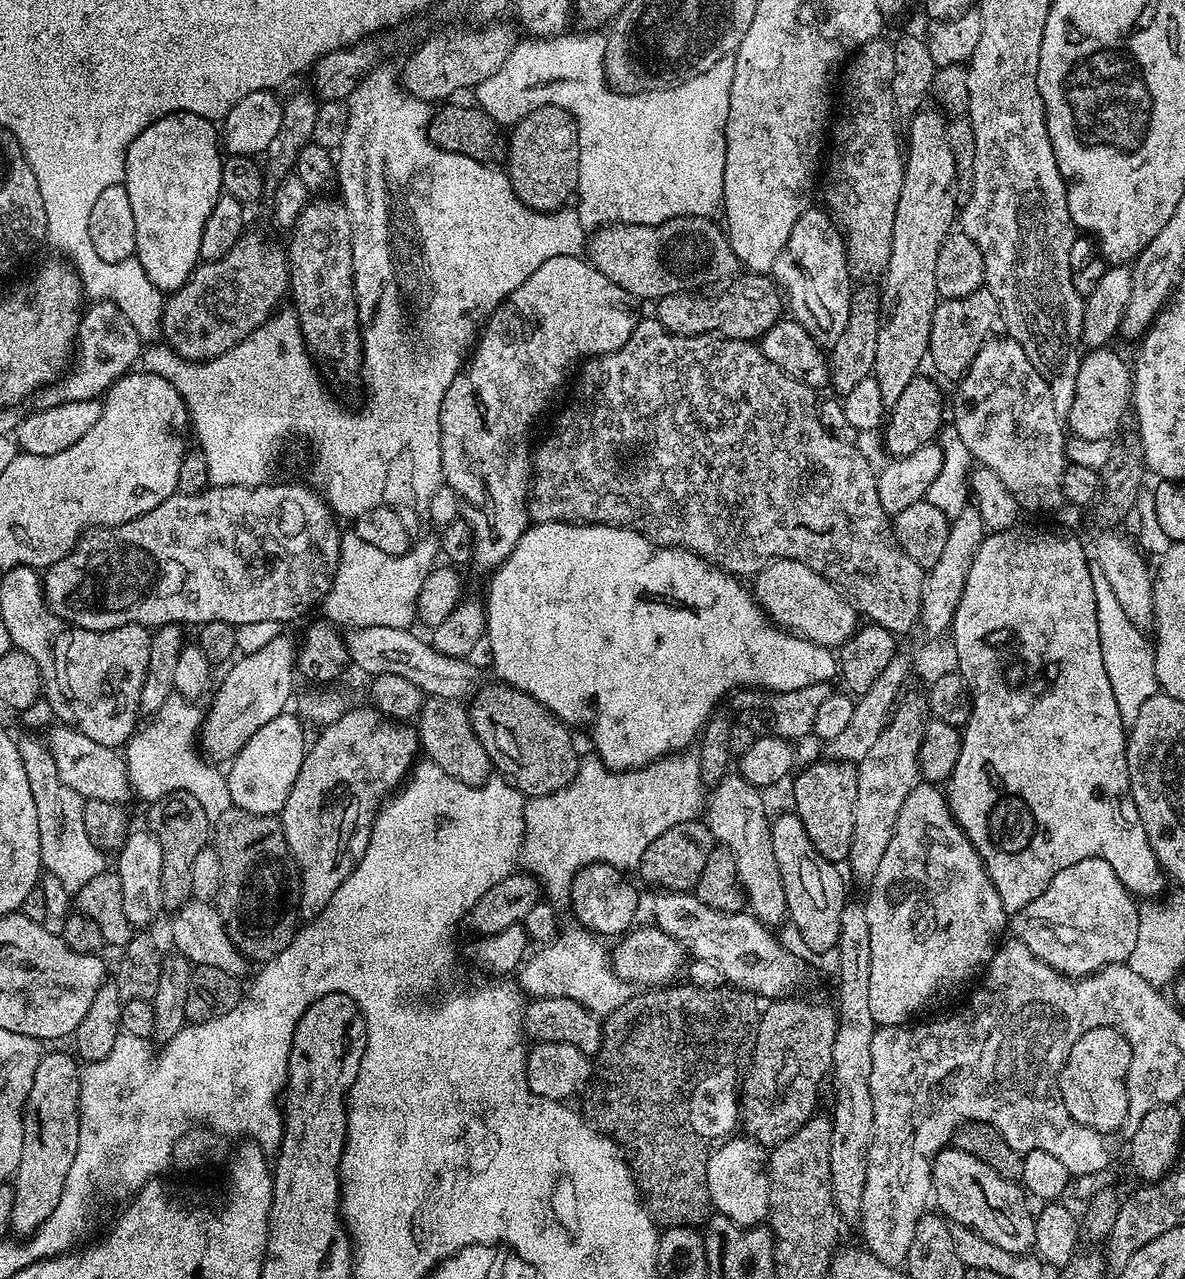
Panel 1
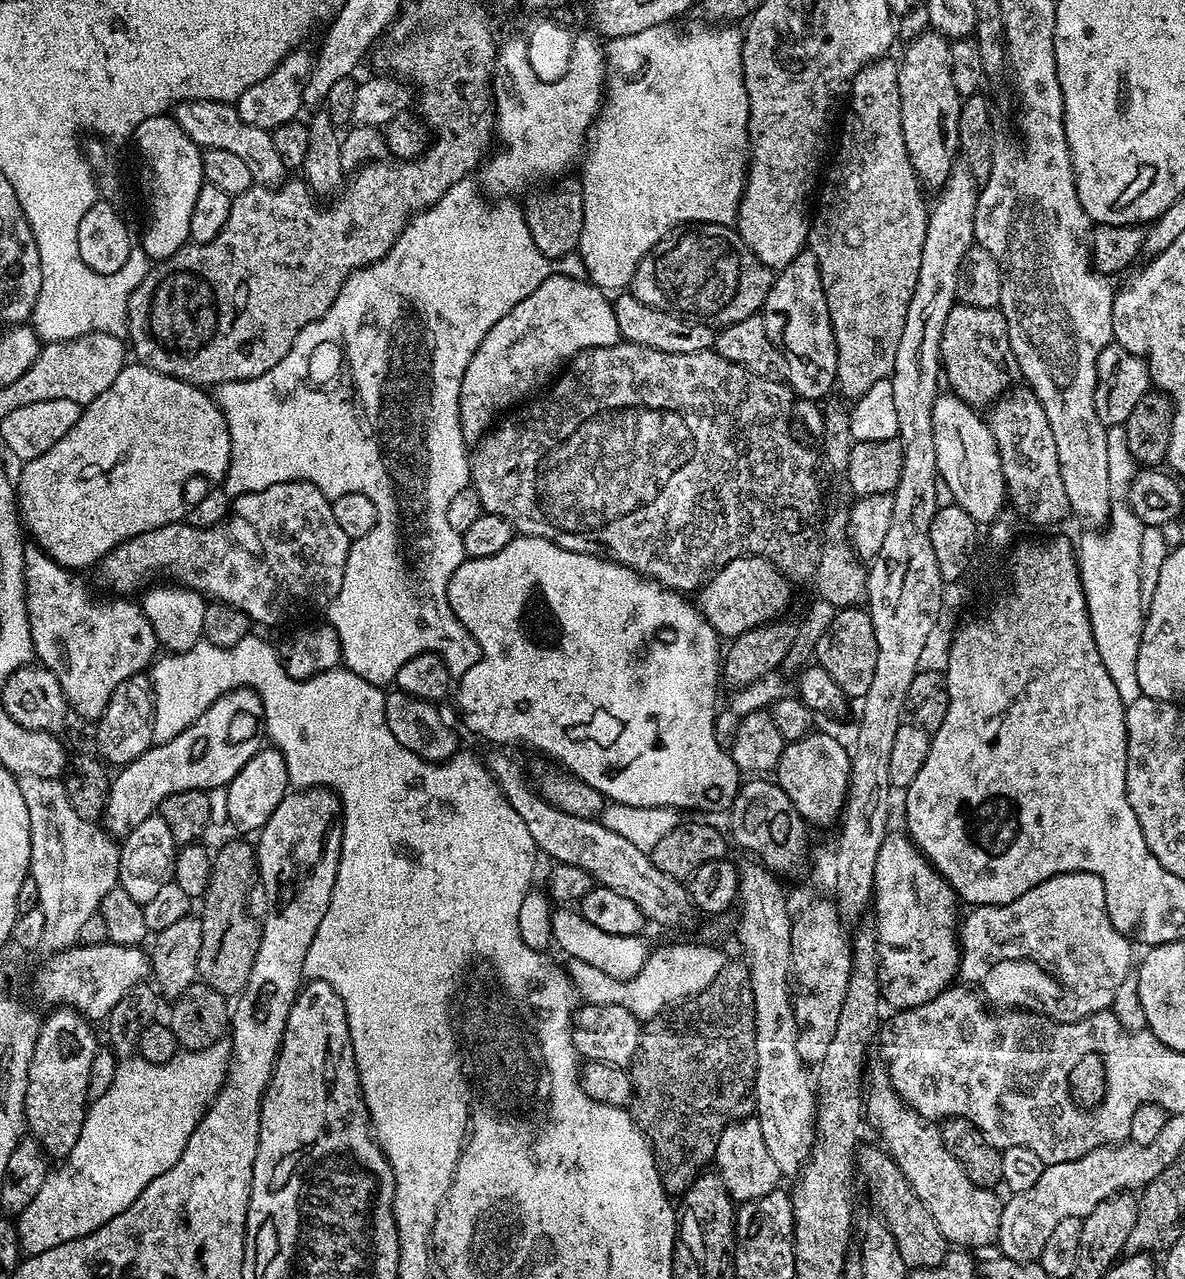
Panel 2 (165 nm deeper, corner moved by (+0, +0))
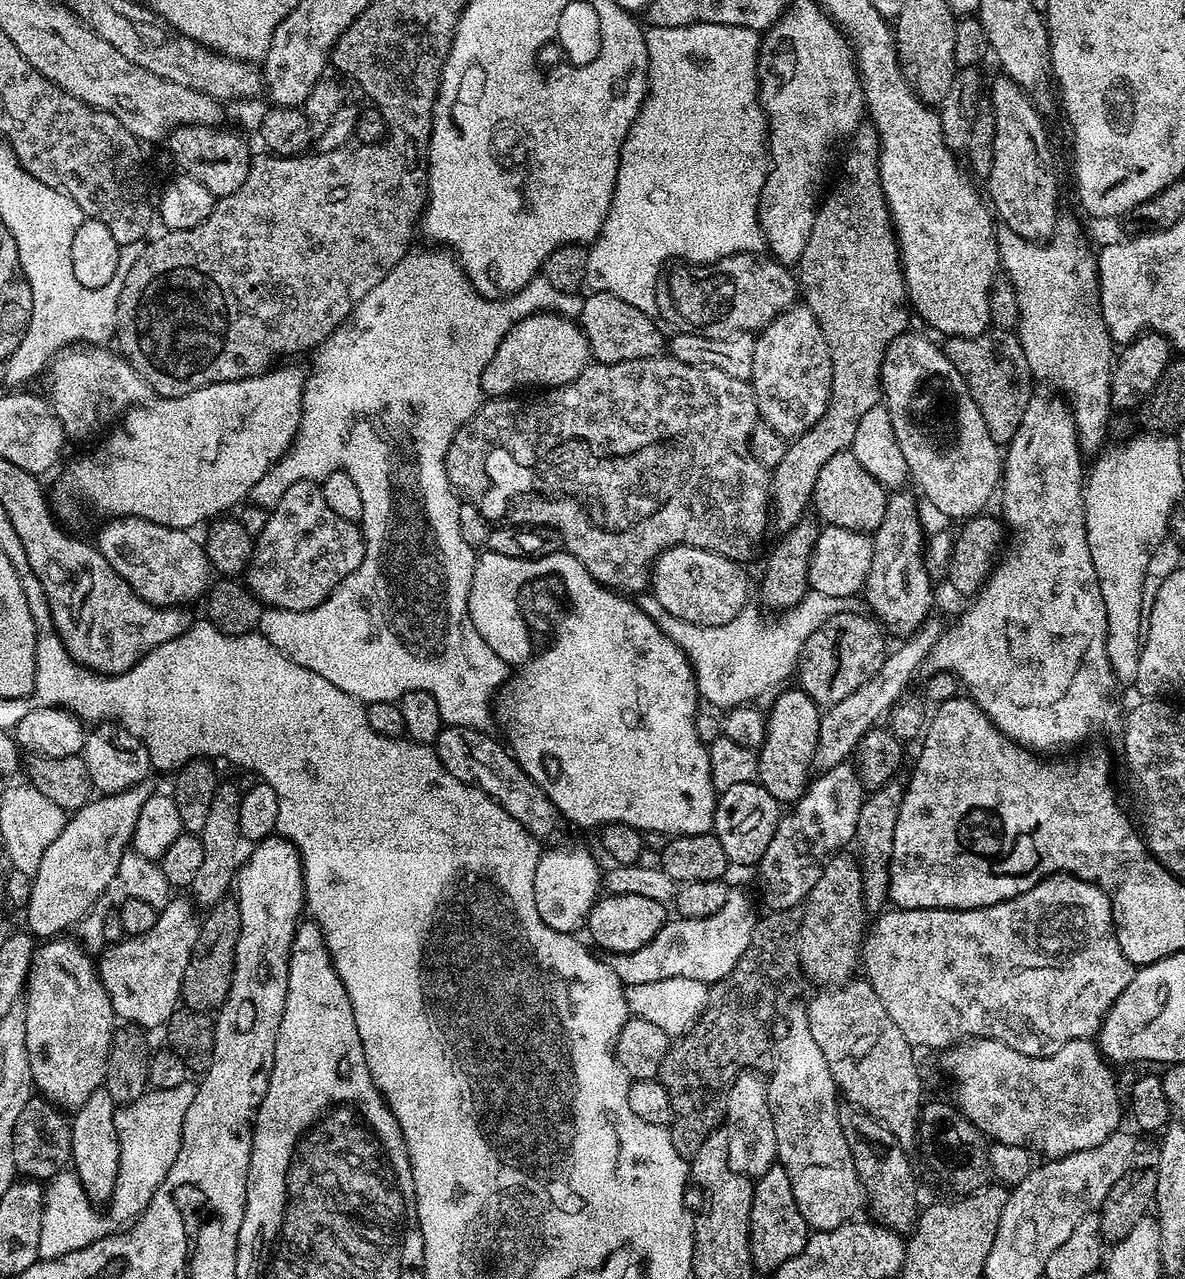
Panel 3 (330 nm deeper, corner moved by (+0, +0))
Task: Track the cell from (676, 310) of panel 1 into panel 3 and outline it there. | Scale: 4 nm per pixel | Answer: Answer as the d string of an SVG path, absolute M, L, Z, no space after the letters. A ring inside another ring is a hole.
M593 292L585 295L578 323L588 339L592 360L598 364L649 360L651 356L659 356L665 351L664 336L660 333L661 325L642 310L630 306L630 302L614 298L614 294Z

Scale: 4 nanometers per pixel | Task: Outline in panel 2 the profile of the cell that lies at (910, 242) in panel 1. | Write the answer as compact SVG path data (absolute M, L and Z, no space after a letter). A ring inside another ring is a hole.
M927 30L907 41L908 49L898 60L902 138L906 138L906 154L925 189L943 189L952 172L952 163L958 160L958 114L962 97L954 90L954 78L950 78L949 43L947 36Z

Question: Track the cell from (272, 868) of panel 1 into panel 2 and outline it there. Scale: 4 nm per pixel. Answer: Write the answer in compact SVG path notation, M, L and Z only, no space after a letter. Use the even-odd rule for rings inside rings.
M238 839L242 840L232 840L215 849L212 877L202 897L204 912L199 913L202 950L198 950L196 975L203 983L229 998L235 997L246 986L260 941L260 924L248 924L248 887L258 876L256 850L249 841L248 844L244 841L247 839Z

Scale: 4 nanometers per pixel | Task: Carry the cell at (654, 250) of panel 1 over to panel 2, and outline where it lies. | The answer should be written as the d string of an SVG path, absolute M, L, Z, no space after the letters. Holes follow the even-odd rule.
M718 224L681 226L665 234L638 262L630 291L638 298L638 302L651 308L661 308L664 312L685 318L699 318L712 326L727 326L755 316L763 309L773 279L773 269L767 268L751 252L735 227Z

